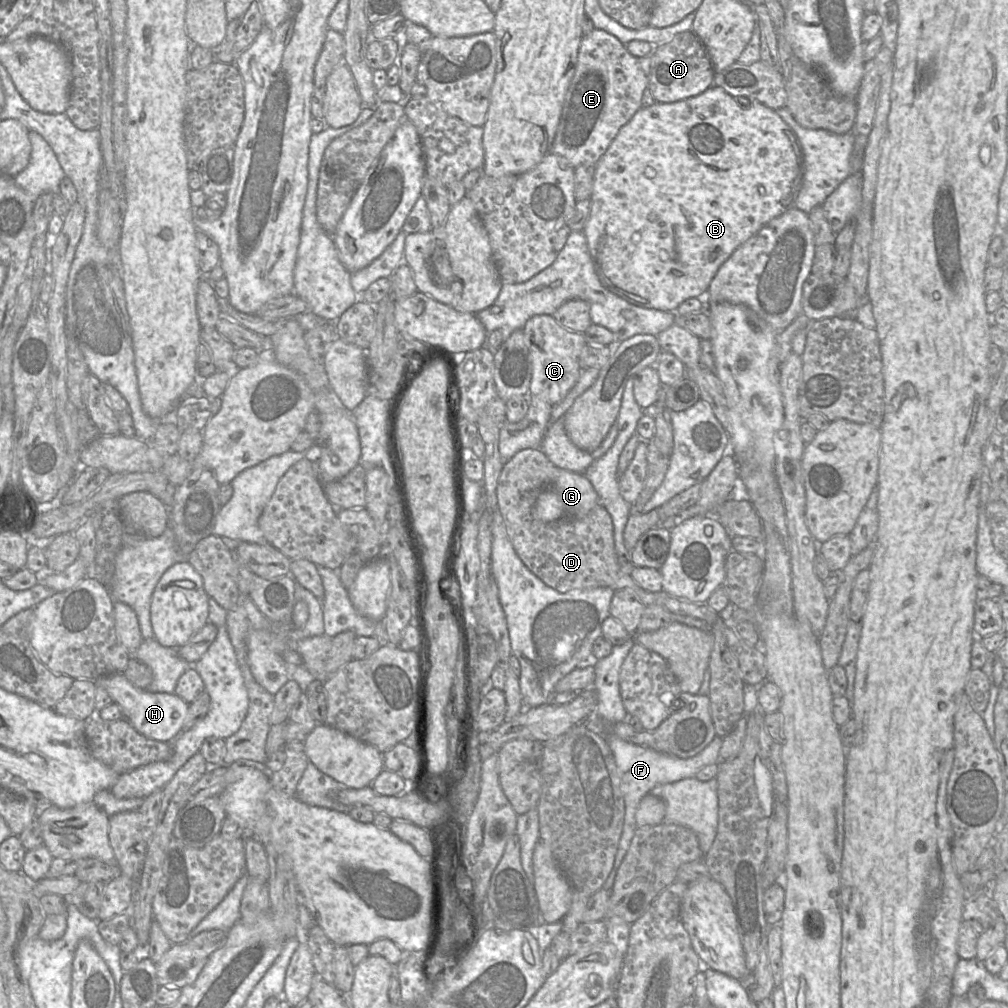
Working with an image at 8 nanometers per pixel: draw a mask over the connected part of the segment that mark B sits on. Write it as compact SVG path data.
M714 84L697 96L673 103L655 102L650 107L641 107L619 130L607 151L595 165L590 213L583 233L597 273L608 290L639 307L675 312L686 299L691 297L705 299L711 280L730 255L768 222L793 206L802 180L802 149L791 127L775 110L759 101L753 102L750 106L741 106L735 97Z

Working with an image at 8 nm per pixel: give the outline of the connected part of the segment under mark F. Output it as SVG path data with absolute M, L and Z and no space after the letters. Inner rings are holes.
M607 733L604 734L604 736L616 763L620 777L620 788L625 803L623 829L612 868L618 869L620 867L621 859L625 851L629 848L635 831L638 828L635 820L635 813L641 799L660 784L672 783L687 778L695 778L697 772L704 766L718 764L720 761L719 751L722 745L722 738L716 735L701 752L693 757L678 758L648 747L627 742L613 734Z

